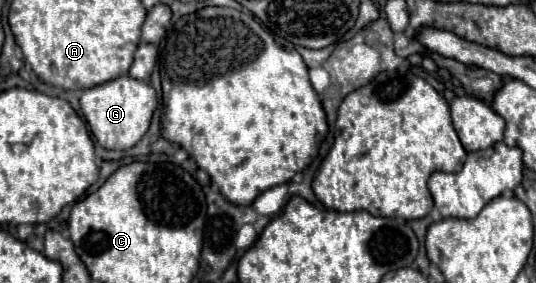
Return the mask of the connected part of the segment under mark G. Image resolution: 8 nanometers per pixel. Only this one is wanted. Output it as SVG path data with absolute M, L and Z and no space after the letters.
M122 74L94 88L88 88L80 96L81 113L84 114L92 134L96 136L100 146L112 148L112 150L132 148L146 134L156 106L158 106L158 100L152 84L130 78L128 74Z

